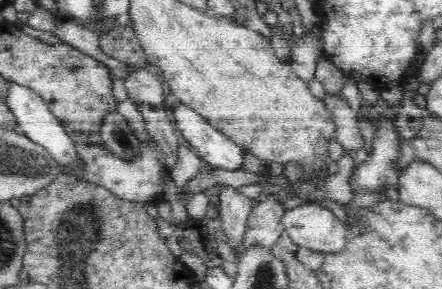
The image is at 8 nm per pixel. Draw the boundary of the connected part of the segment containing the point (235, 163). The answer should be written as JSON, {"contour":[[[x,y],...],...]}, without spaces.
{"contour":[[[173,100],[167,106],[172,108],[174,121],[182,137],[196,149],[202,160],[214,168],[229,171],[242,168],[244,151],[240,145],[230,141],[191,107]]]}

